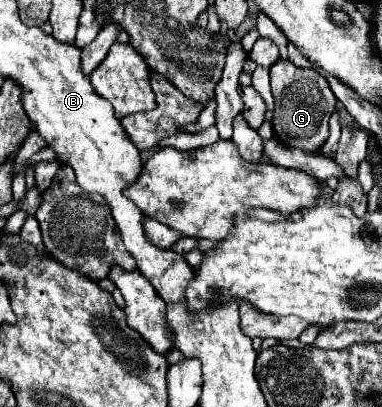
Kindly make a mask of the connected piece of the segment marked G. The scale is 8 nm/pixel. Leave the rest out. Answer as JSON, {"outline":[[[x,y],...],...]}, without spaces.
{"outline":[[[277,61],[271,69],[271,93],[275,97],[275,111],[273,111],[273,133],[279,137],[283,145],[299,147],[309,155],[321,153],[329,137],[327,121],[335,111],[335,95],[325,77],[315,73],[313,69],[301,69],[291,61]]]}

